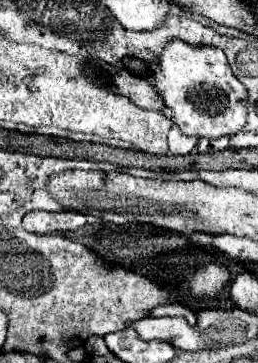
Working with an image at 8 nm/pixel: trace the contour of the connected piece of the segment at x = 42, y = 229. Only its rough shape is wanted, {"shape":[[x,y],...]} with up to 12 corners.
{"shape":[[29,211],[23,227],[37,235],[75,231],[85,225],[77,211]]}

